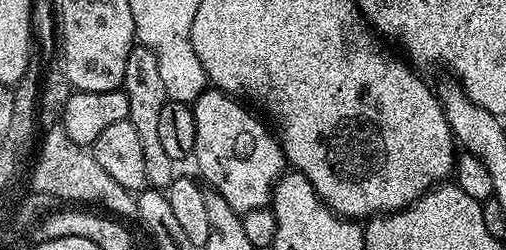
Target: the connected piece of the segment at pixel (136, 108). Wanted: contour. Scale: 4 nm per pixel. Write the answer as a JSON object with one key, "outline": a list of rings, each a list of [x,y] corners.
{"outline":[[[136,45],[131,50],[129,65],[125,65],[125,77],[123,78],[122,91],[129,97],[129,113],[127,118],[137,129],[141,136],[141,154],[145,156],[145,177],[148,184],[155,189],[166,189],[171,180],[176,178],[176,160],[165,153],[161,145],[161,133],[157,130],[157,124],[161,122],[161,109],[169,102],[165,93],[165,84],[161,78],[161,72],[157,70],[157,57],[149,48]]]}

